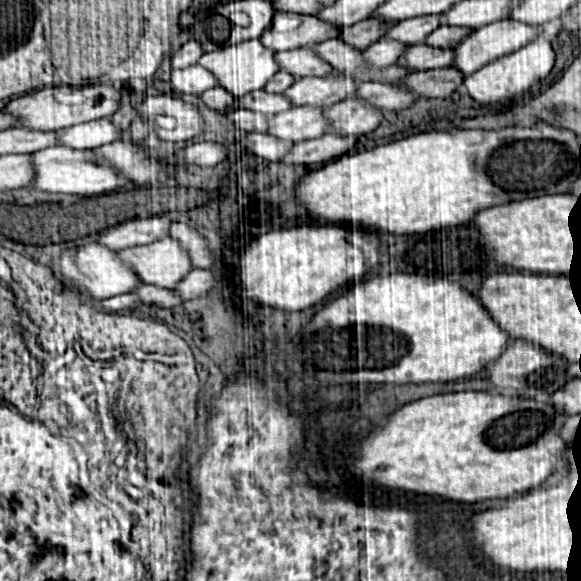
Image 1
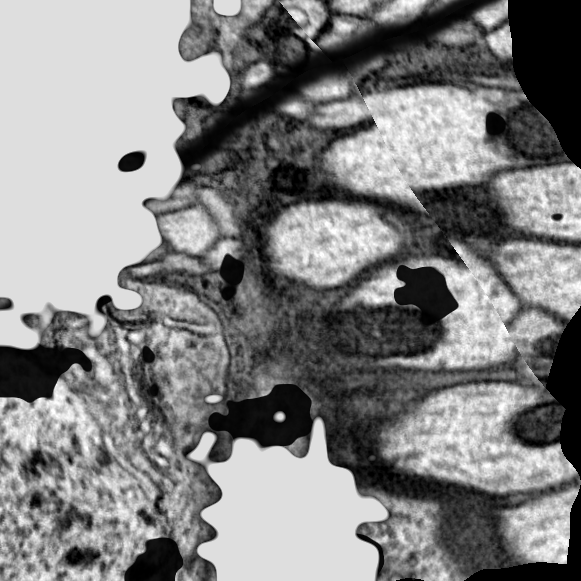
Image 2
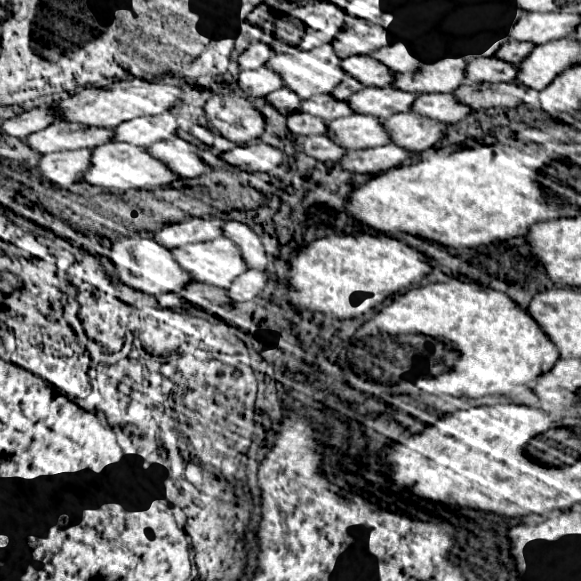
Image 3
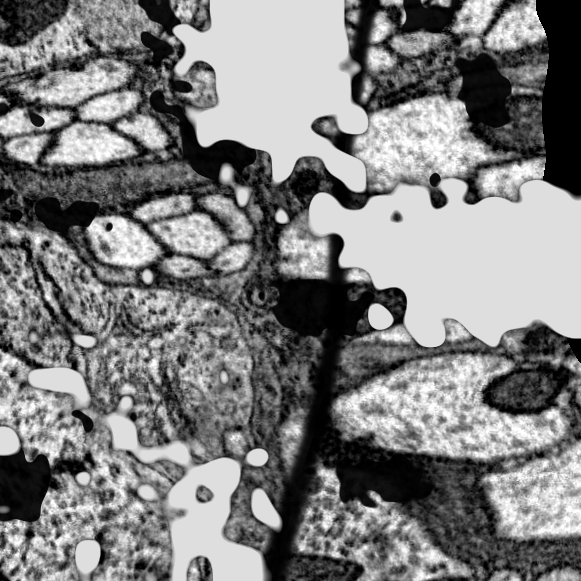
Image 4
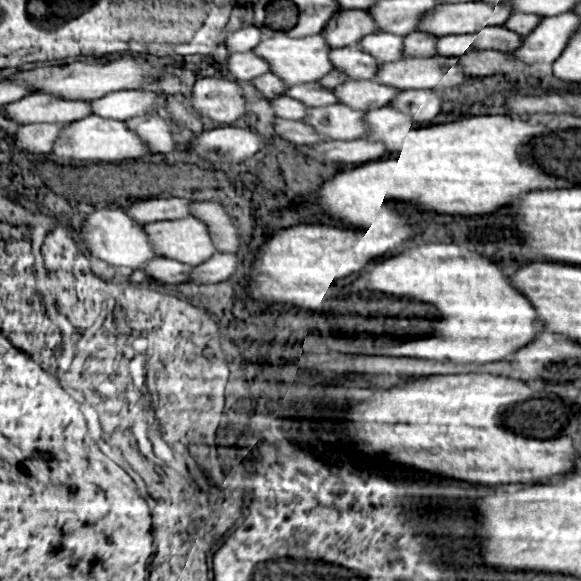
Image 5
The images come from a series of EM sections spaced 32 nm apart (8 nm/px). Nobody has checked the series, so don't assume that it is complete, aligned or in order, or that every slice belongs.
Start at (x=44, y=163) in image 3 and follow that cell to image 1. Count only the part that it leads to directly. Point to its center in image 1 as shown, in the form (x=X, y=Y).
(x=8, y=171)

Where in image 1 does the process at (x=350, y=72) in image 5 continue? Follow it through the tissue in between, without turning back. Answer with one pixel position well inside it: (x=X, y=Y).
(x=301, y=63)

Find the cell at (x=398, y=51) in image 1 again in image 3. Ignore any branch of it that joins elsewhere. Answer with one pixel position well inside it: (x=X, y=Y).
(x=440, y=77)

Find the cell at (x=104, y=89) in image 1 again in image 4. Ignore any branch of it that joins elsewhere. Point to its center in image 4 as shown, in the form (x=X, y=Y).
(x=66, y=88)

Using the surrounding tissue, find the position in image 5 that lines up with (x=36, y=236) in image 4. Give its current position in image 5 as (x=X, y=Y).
(x=43, y=223)

